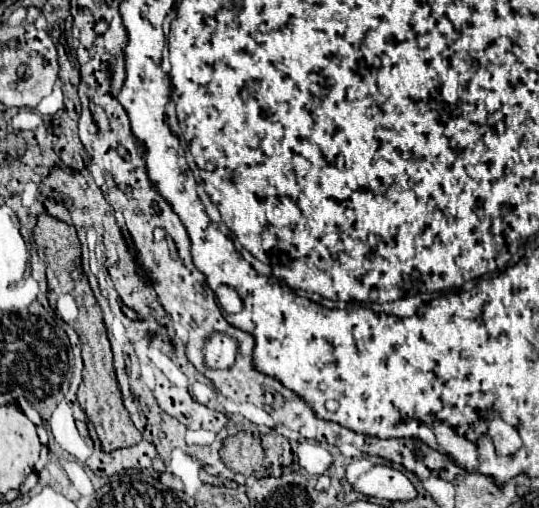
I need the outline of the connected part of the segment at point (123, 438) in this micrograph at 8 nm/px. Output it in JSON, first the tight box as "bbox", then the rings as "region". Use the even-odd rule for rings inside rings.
{"bbox":[34,214,142,452],"region":[[[42,214],[42,216],[38,216],[36,228],[34,228],[34,242],[44,244],[44,256],[46,256],[46,264],[48,264],[46,278],[48,278],[50,306],[64,322],[78,332],[78,338],[82,344],[84,378],[78,388],[78,402],[100,438],[102,452],[138,444],[142,440],[142,434],[136,430],[136,426],[132,424],[132,420],[128,416],[128,410],[122,404],[122,394],[120,394],[114,366],[112,366],[112,350],[110,350],[110,342],[106,336],[104,322],[102,322],[102,310],[90,290],[90,284],[88,284],[84,272],[82,272],[82,262],[80,262],[82,254],[80,254],[80,240],[76,236],[76,228],[64,224],[48,214]]]}

